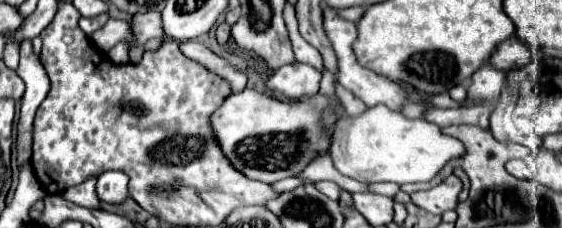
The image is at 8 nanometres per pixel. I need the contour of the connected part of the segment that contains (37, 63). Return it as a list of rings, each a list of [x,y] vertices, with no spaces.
[[[23,42],[21,46],[21,58],[17,68],[19,78],[25,82],[25,94],[21,104],[21,118],[19,118],[19,138],[17,138],[17,152],[19,152],[19,164],[25,164],[31,160],[31,130],[33,130],[33,118],[39,108],[39,104],[45,100],[49,90],[49,78],[43,70],[41,60],[33,54],[31,42]]]

